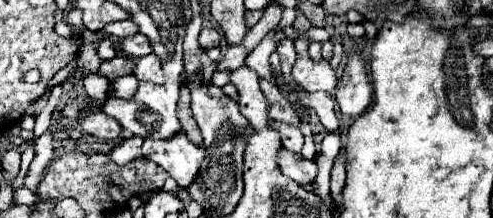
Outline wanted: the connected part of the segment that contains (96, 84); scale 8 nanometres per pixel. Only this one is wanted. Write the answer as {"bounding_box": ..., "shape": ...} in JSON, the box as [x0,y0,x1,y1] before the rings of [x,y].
{"bounding_box":[83,72,109,104],"shape":[[[93,72],[93,74],[87,74],[87,78],[83,80],[85,84],[85,90],[87,90],[87,96],[99,104],[105,102],[105,96],[107,96],[107,88],[109,88],[109,80],[99,74],[99,72]]]}

